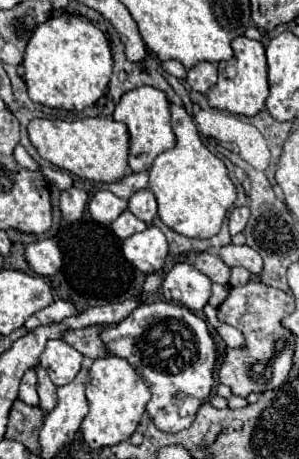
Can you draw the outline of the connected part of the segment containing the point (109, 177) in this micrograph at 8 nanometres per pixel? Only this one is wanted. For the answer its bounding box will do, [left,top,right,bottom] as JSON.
[27,117,129,183]

